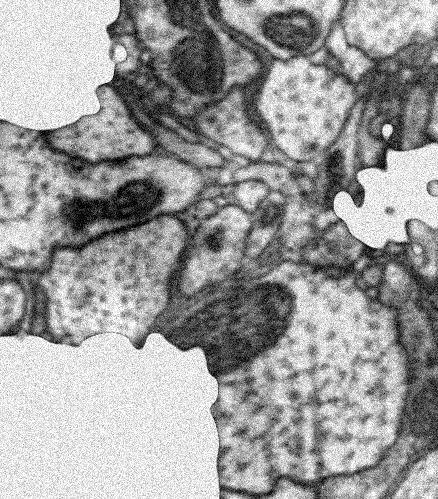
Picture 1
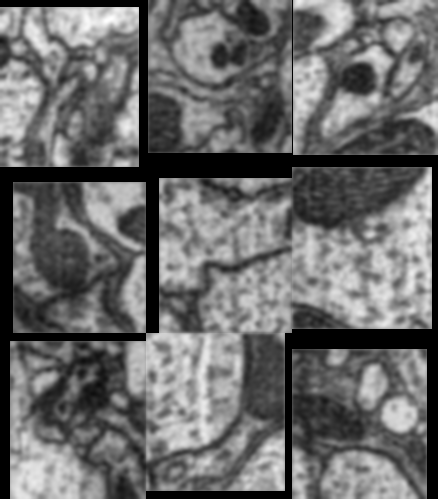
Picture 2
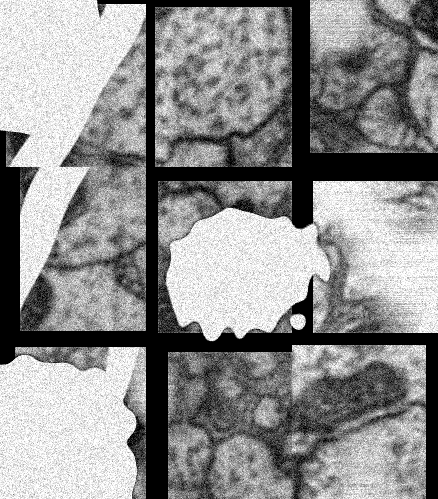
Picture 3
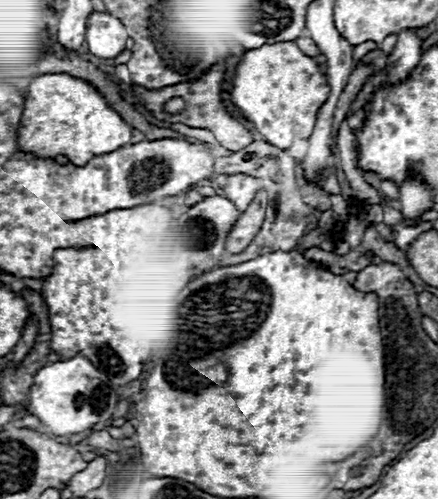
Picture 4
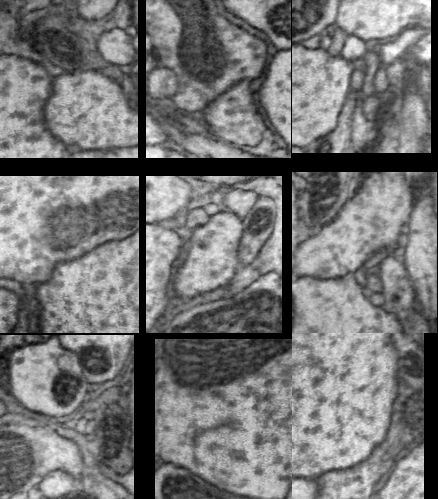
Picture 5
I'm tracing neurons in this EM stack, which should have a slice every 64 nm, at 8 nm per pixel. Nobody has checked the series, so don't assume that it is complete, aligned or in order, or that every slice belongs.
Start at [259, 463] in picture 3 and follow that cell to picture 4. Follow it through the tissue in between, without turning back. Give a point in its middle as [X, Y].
[65, 115]

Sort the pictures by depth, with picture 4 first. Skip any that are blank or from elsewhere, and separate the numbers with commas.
4, 2, 1, 5, 3

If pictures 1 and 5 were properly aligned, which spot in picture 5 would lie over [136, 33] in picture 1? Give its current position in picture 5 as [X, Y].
[128, 24]

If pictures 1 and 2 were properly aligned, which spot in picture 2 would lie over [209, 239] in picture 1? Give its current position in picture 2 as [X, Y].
[356, 76]

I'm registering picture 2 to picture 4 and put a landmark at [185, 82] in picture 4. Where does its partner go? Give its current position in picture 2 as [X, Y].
[62, 291]

